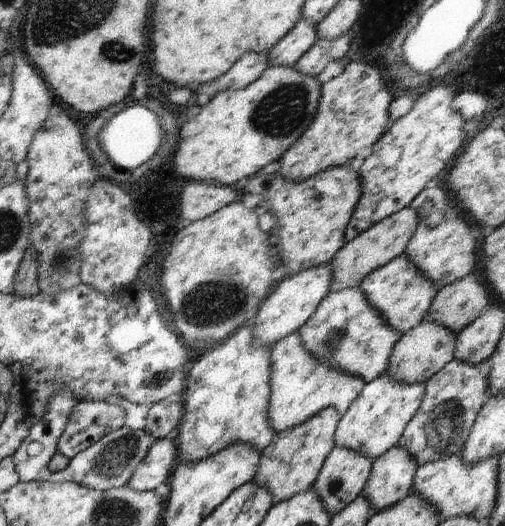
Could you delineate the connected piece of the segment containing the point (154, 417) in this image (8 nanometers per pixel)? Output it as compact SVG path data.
M180 398L162 400L149 408L144 429L154 439L173 437L183 413L184 405Z

